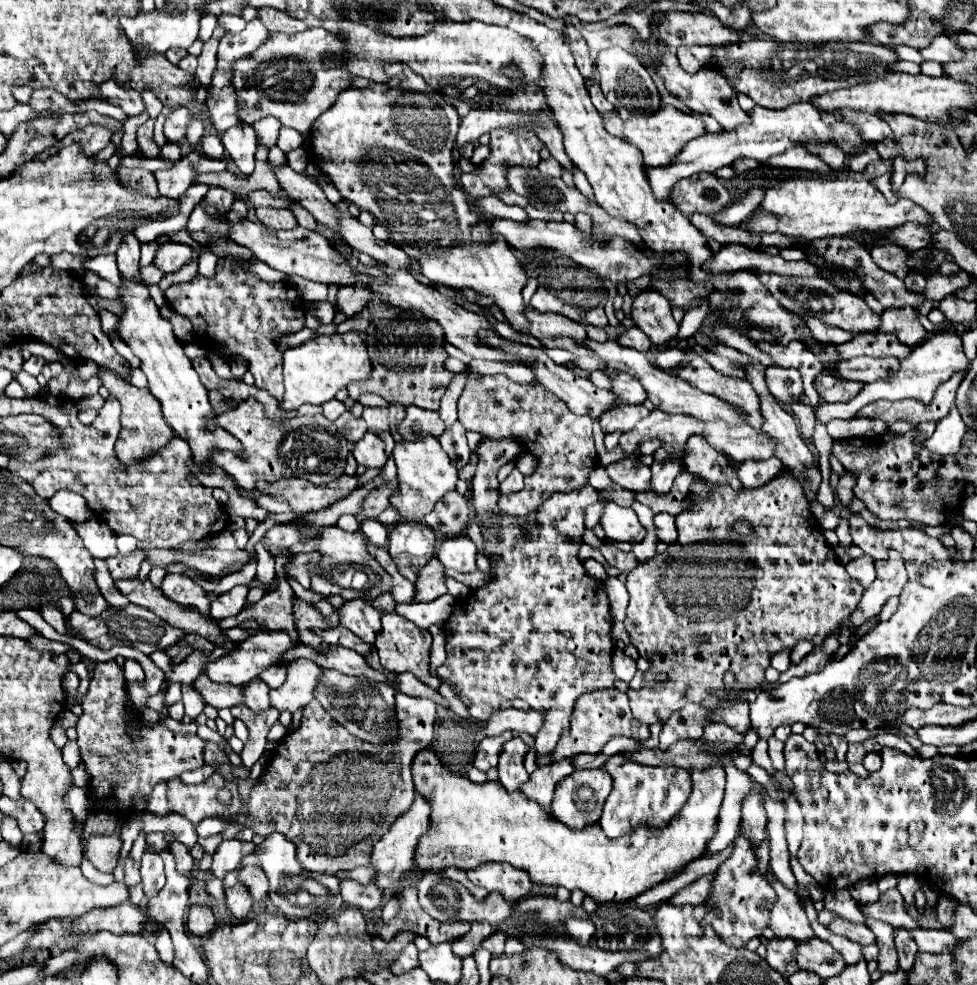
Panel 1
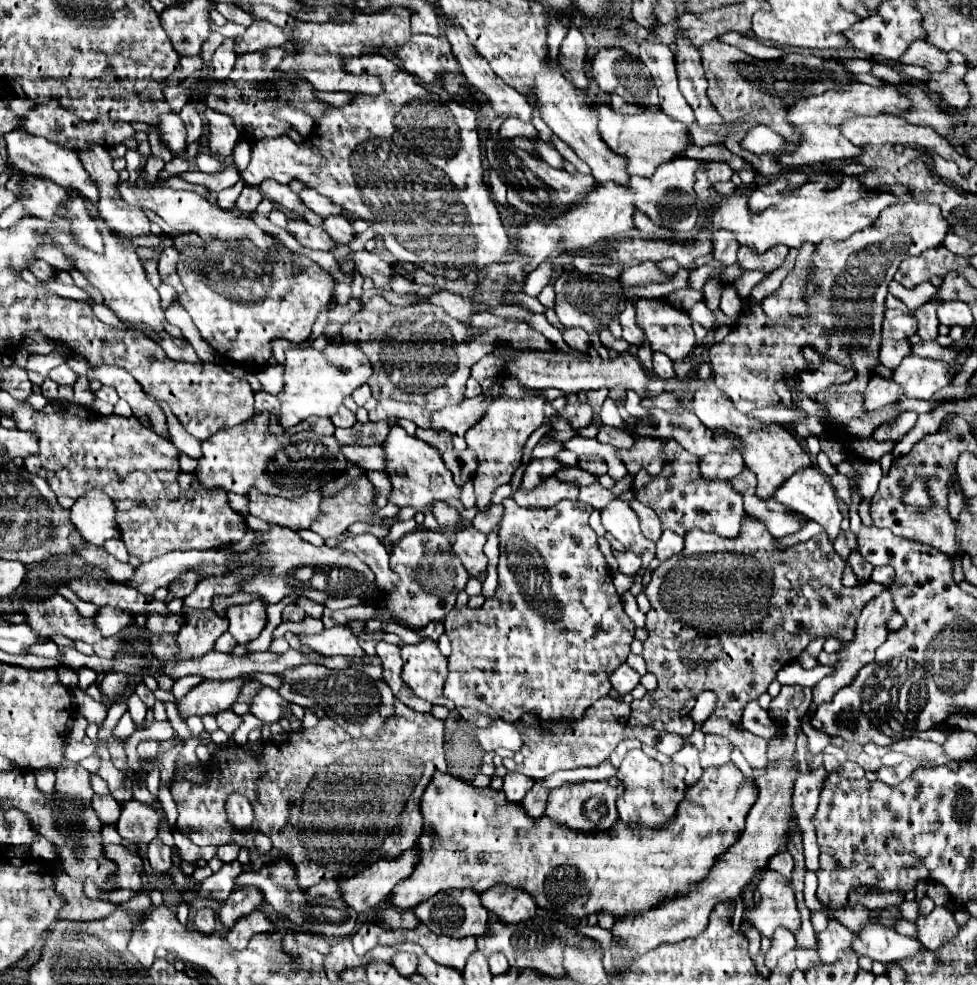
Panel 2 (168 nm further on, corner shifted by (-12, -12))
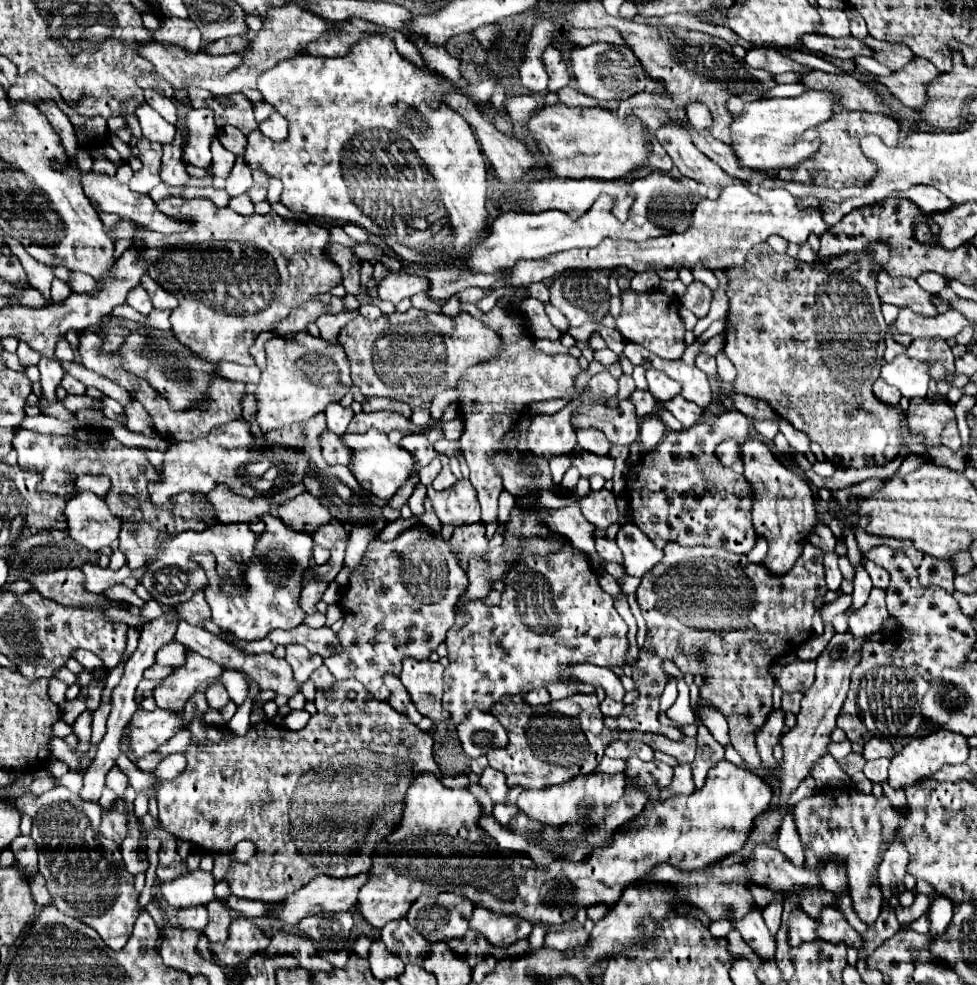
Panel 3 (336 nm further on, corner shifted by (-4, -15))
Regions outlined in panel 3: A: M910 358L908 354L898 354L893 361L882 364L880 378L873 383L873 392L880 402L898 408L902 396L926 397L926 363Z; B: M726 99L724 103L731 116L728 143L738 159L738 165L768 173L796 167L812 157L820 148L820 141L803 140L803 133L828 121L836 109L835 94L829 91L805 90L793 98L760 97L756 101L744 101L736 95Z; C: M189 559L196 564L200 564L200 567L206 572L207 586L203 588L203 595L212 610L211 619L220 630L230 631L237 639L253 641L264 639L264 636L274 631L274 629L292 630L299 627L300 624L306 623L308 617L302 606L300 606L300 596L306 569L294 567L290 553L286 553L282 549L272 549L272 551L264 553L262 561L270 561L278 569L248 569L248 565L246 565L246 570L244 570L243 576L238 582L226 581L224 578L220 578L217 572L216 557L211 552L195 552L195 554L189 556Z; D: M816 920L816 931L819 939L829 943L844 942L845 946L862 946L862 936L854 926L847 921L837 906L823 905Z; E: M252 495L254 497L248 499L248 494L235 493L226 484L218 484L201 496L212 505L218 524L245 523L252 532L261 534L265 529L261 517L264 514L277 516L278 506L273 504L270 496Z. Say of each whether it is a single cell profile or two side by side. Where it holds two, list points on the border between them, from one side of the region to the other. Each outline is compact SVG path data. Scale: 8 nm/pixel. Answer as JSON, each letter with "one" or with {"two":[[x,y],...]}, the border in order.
{"A":{"two":[[880,378],[893,385],[903,395]]},"B":"one","C":"one","D":"one","E":"one"}

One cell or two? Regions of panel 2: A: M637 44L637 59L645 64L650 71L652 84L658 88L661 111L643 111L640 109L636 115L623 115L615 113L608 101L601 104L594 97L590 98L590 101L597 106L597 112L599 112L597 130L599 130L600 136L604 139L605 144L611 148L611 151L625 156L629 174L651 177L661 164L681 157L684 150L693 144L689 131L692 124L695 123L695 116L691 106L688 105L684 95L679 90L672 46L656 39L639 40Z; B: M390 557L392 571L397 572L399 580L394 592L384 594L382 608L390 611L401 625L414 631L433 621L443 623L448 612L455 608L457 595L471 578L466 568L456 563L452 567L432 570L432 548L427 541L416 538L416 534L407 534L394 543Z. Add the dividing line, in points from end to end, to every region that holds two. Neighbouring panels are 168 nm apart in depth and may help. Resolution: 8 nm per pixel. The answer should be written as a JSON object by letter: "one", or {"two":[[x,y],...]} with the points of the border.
{"A":{"two":[[661,111],[663,110],[671,117],[677,119],[688,131]]},"B":"one"}

